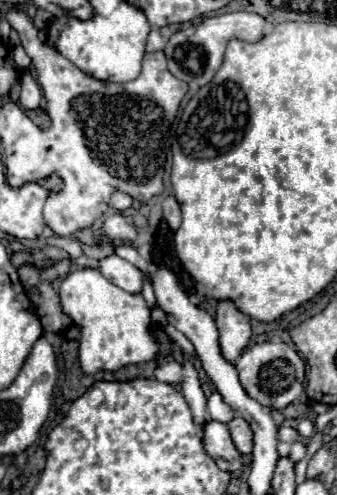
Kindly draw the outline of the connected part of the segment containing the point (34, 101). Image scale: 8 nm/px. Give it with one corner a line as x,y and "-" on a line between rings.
29,72
23,74
21,86
23,86
23,90
21,90
21,106
23,106
25,110
37,110
37,108
41,106
41,98
43,98
43,96
41,96
39,84
31,78

